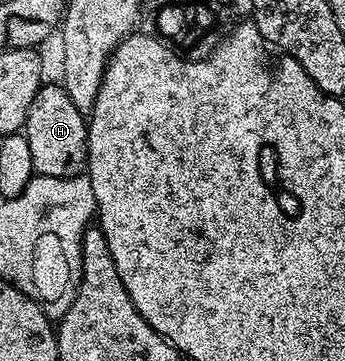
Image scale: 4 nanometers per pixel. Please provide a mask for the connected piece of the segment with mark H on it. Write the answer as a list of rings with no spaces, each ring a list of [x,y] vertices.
[[[43,84],[39,92],[35,92],[35,100],[31,100],[23,133],[31,152],[34,171],[38,175],[73,178],[86,169],[89,161],[89,128],[86,115],[75,108],[75,104],[71,104],[71,96],[67,96],[64,85],[56,85]]]

